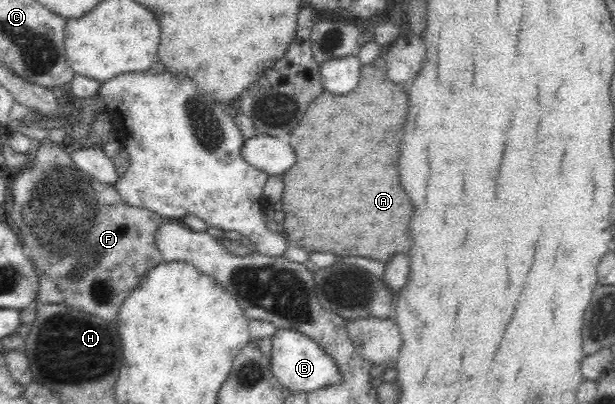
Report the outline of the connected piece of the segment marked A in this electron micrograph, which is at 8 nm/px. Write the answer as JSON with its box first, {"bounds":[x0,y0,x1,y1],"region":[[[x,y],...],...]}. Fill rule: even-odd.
{"bounds":[280,58,412,260],"region":[[[380,58],[369,64],[364,64],[360,67],[360,80],[358,80],[358,86],[350,92],[350,110],[348,108],[340,108],[344,102],[338,102],[334,100],[334,94],[328,93],[324,90],[323,94],[317,96],[316,99],[312,99],[307,106],[307,111],[300,119],[300,122],[290,131],[290,144],[296,152],[296,164],[282,175],[284,183],[283,195],[280,200],[280,210],[285,214],[285,221],[282,226],[283,232],[288,235],[288,238],[292,240],[293,244],[306,248],[308,252],[332,252],[336,256],[364,256],[364,258],[372,258],[372,260],[388,260],[394,252],[406,252],[408,246],[412,244],[410,242],[410,230],[408,230],[408,222],[412,218],[412,204],[410,204],[410,198],[408,194],[404,192],[402,184],[400,184],[400,178],[398,178],[398,156],[400,156],[400,140],[402,140],[402,128],[404,128],[404,122],[406,122],[406,116],[408,116],[408,96],[406,96],[406,90],[404,86],[398,86],[398,84],[390,84],[386,80],[387,62],[385,58]],[[308,120],[326,120],[330,124],[330,120],[336,120],[334,124],[336,126],[314,126],[314,124],[320,124],[320,122],[312,122],[308,124]]]}

